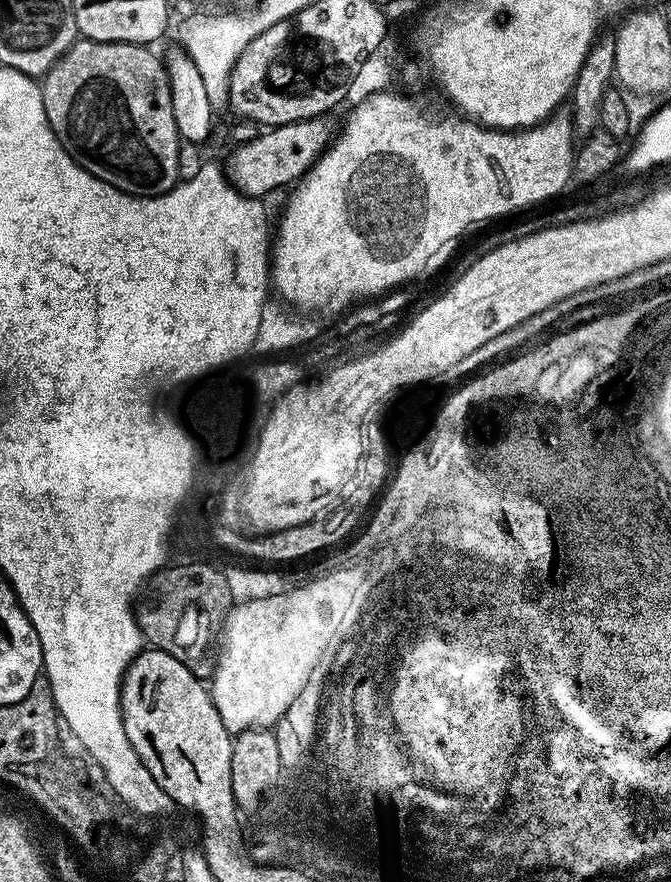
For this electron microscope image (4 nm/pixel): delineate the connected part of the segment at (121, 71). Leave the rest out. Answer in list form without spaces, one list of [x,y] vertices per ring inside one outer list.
[[[77,39],[71,44],[58,59],[52,63],[49,72],[45,72],[40,84],[42,94],[42,106],[46,110],[46,118],[49,126],[54,130],[60,145],[76,159],[77,164],[84,167],[87,172],[94,174],[102,182],[114,186],[123,192],[129,192],[131,196],[161,196],[175,188],[180,180],[178,172],[178,154],[180,146],[180,131],[174,122],[174,102],[170,94],[170,78],[163,59],[160,60],[152,53],[151,47],[142,44],[115,44],[114,42],[102,42],[101,40]]]

